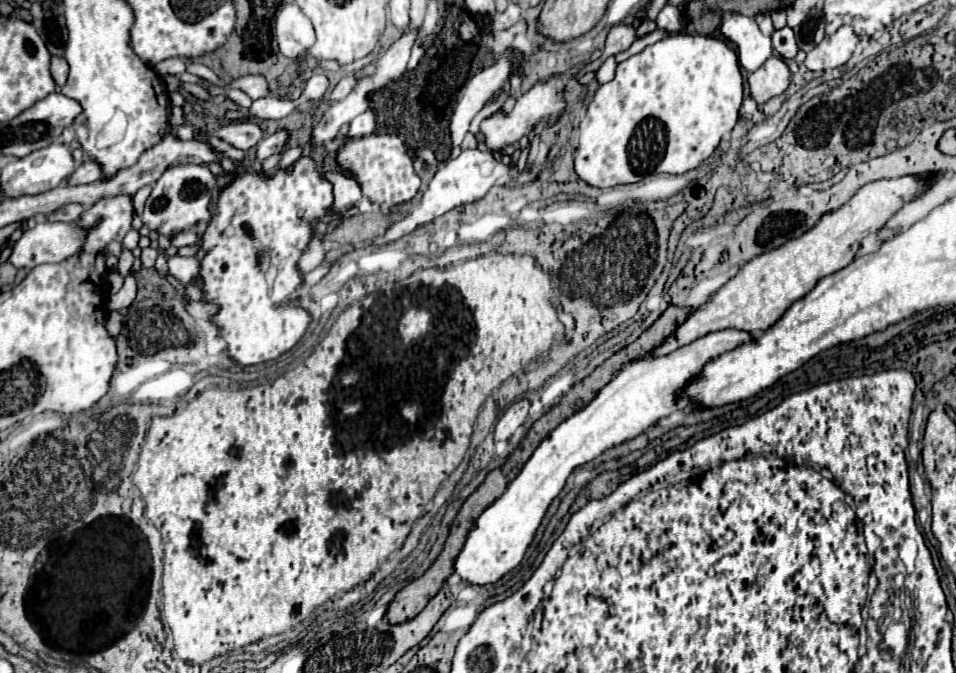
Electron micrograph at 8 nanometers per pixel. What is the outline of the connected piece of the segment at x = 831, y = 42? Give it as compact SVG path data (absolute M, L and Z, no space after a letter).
M840 27L834 35L826 35L806 55L804 65L810 71L828 71L828 69L842 67L850 59L856 43L858 37L854 35L854 31L850 31L850 27Z

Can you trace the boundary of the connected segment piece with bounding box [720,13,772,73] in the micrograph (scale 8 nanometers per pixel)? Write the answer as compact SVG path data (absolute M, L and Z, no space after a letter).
M732 13L722 19L720 31L736 47L738 63L746 73L756 71L768 57L772 57L770 37L762 35L752 17Z

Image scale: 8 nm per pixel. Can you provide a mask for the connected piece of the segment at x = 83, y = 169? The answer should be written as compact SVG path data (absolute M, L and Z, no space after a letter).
M88 161L88 163L80 165L80 167L76 167L74 175L70 177L70 185L86 185L86 183L94 183L94 181L102 179L102 175L104 175L104 173L102 173L100 163Z

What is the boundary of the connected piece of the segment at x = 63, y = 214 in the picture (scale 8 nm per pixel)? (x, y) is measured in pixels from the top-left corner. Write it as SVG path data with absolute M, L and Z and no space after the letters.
M68 203L62 209L48 215L48 221L76 221L84 213L84 207L80 203Z

